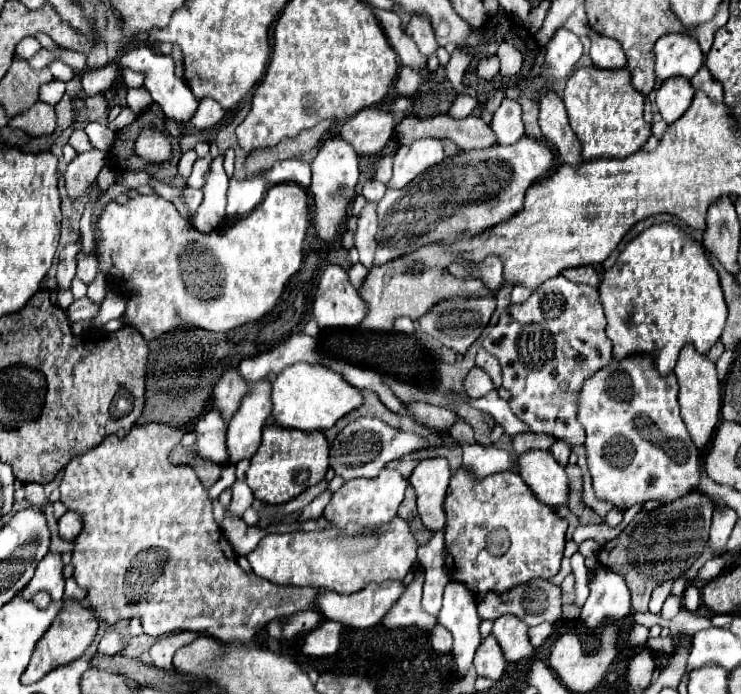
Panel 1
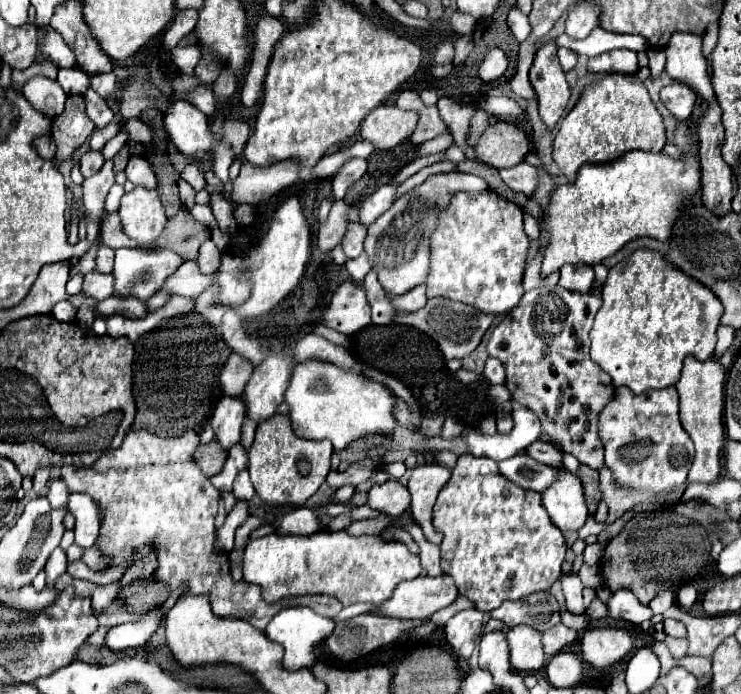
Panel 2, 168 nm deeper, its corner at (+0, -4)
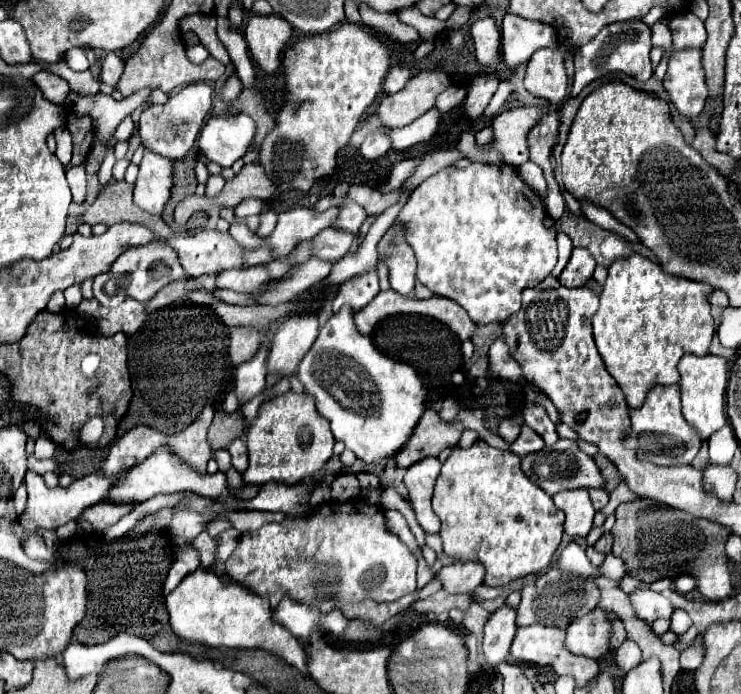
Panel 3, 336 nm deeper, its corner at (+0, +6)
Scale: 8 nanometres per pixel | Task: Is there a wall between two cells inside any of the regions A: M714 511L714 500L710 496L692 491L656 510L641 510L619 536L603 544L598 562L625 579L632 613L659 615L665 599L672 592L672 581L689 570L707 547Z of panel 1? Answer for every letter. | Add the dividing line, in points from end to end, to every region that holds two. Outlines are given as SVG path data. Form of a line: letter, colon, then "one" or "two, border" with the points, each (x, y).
A: two, border (671, 581), (667, 580), (660, 583), (650, 593), (647, 604), (648, 611)

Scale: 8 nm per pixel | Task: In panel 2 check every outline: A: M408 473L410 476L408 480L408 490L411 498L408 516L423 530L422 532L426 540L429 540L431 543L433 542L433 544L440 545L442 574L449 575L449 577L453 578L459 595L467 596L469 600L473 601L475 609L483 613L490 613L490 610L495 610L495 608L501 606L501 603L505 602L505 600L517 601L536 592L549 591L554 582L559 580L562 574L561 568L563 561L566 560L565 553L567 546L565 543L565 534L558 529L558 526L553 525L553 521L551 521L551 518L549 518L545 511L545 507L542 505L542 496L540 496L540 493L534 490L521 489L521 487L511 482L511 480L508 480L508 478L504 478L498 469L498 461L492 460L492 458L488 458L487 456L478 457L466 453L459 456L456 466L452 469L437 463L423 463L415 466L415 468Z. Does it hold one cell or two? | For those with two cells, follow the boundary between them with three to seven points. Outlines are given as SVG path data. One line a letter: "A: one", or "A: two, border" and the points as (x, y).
A: two, border (451, 469), (450, 477), (440, 488), (431, 511), (432, 525), (441, 534), (440, 545)

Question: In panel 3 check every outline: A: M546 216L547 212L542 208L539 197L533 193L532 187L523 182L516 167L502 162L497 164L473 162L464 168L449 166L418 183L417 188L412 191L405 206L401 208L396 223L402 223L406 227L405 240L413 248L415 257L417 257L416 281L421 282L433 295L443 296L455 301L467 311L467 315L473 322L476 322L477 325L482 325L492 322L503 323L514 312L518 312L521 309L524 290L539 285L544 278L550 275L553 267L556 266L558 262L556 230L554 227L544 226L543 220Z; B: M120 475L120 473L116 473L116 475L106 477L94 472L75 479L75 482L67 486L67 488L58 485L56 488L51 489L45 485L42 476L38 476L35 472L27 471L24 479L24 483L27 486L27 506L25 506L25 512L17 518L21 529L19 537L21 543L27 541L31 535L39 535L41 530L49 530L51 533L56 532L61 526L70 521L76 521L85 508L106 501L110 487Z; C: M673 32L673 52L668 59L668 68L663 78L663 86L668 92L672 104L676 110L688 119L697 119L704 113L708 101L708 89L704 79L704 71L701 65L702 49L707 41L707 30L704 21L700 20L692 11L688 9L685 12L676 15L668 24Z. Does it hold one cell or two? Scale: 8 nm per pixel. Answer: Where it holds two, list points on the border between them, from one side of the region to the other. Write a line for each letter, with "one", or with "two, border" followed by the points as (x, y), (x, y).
A: one
B: one
C: two, border (701, 49), (687, 48), (673, 50)

